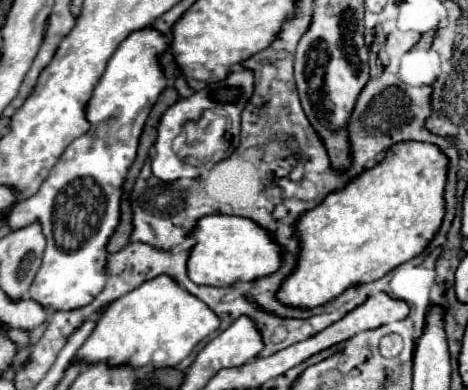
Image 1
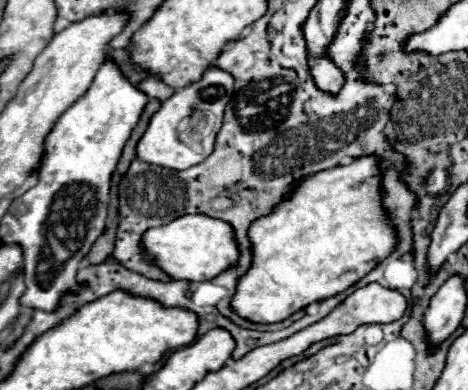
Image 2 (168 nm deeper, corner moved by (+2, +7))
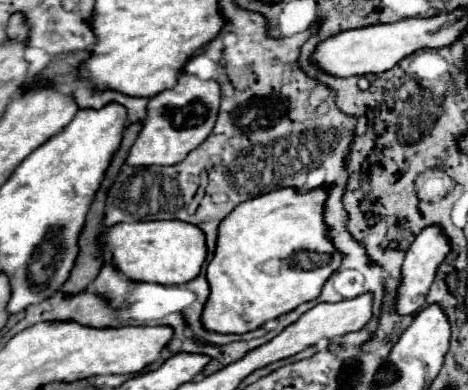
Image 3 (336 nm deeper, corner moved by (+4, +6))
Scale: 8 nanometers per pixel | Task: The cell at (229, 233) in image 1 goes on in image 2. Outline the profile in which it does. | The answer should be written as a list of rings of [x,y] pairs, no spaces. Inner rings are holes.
[[[186,214],[164,226],[148,228],[140,238],[140,248],[144,256],[150,258],[150,262],[158,266],[164,274],[168,274],[172,280],[188,282],[212,280],[238,260],[232,226],[204,214]]]

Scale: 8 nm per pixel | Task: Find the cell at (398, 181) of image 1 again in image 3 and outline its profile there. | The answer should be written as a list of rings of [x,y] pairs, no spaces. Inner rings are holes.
[[[284,187],[240,203],[220,225],[216,253],[208,265],[210,297],[202,313],[206,329],[218,333],[246,333],[264,323],[290,313],[298,305],[316,299],[322,293],[328,277],[340,267],[342,253],[330,239],[330,229],[324,221],[324,205],[330,187],[314,187],[300,193],[294,187]]]

